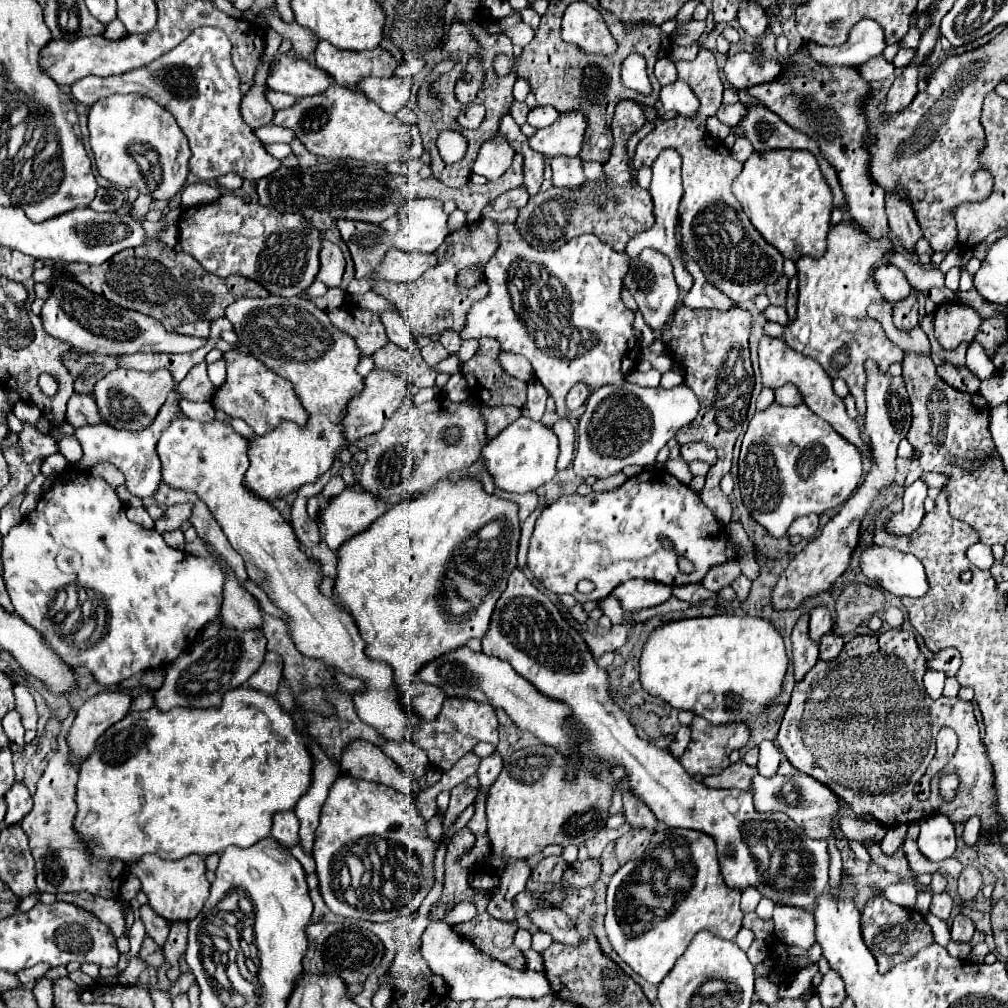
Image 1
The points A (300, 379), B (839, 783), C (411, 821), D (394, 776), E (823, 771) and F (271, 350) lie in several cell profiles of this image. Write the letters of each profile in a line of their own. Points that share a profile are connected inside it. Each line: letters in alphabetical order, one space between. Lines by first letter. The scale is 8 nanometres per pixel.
A F
B E
C
D

